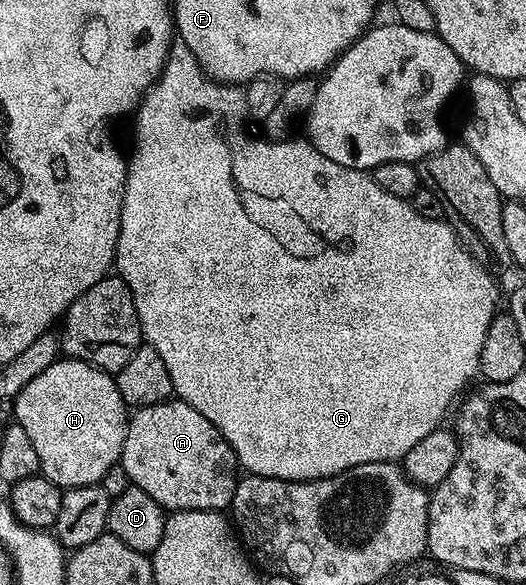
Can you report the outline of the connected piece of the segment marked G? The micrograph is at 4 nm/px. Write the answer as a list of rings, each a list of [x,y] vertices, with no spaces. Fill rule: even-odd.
[[[174,43],[174,44],[171,44],[171,46],[170,46],[170,54],[169,54],[169,55],[168,55],[168,59],[167,59],[167,60],[166,60],[166,62],[165,62],[165,63],[164,63],[164,67],[163,67],[163,68],[162,68],[162,74],[160,74],[160,75],[159,75],[159,77],[158,77],[158,79],[157,79],[157,81],[155,81],[155,82],[154,82],[154,85],[153,85],[153,87],[151,87],[151,89],[149,89],[149,90],[148,90],[148,91],[147,91],[147,92],[146,92],[146,94],[145,94],[145,95],[143,95],[143,97],[142,97],[142,99],[141,99],[141,101],[139,101],[139,103],[138,103],[138,107],[137,107],[137,110],[136,110],[136,112],[135,112],[135,113],[134,113],[134,114],[133,114],[133,117],[132,117],[132,122],[133,122],[133,121],[134,121],[134,146],[132,146],[132,147],[131,147],[131,149],[128,149],[128,160],[127,160],[127,162],[126,162],[126,182],[125,182],[125,183],[124,183],[124,199],[123,199],[123,200],[122,200],[122,206],[121,206],[121,207],[120,207],[120,235],[119,235],[119,236],[118,236],[118,242],[117,242],[117,243],[116,243],[116,251],[115,251],[115,252],[114,252],[114,263],[113,263],[113,268],[114,268],[114,269],[115,269],[115,270],[116,270],[116,273],[117,273],[117,276],[119,276],[119,277],[121,277],[121,279],[122,279],[122,281],[123,281],[123,283],[124,283],[124,284],[126,284],[126,286],[127,286],[127,287],[128,287],[128,288],[130,288],[130,290],[131,290],[131,291],[132,291],[132,299],[133,299],[133,300],[134,300],[134,302],[135,302],[135,303],[136,303],[136,315],[137,315],[137,316],[138,316],[138,318],[139,318],[139,319],[140,319],[140,327],[141,327],[141,328],[142,328],[142,339],[143,339],[143,342],[145,342],[145,344],[148,344],[148,345],[151,345],[151,346],[152,346],[152,348],[154,348],[154,350],[156,350],[156,351],[157,351],[157,353],[158,353],[158,354],[160,354],[160,359],[164,359],[164,363],[165,363],[165,365],[167,365],[167,366],[168,366],[168,376],[169,376],[169,377],[171,377],[171,378],[172,378],[172,387],[173,387],[173,388],[174,388],[174,397],[175,397],[175,398],[177,398],[177,400],[180,400],[180,401],[183,401],[183,402],[184,402],[184,403],[188,403],[188,407],[196,407],[196,411],[200,411],[200,415],[204,415],[204,419],[208,419],[208,423],[212,423],[212,427],[216,427],[216,431],[220,431],[220,435],[224,435],[224,439],[225,439],[225,440],[226,440],[226,442],[228,442],[228,443],[229,443],[229,445],[230,445],[230,446],[231,446],[231,447],[232,447],[232,451],[233,451],[233,452],[234,452],[234,454],[235,454],[235,455],[236,455],[236,459],[237,459],[237,460],[238,460],[238,463],[239,463],[239,466],[241,466],[241,468],[242,468],[242,469],[243,469],[243,470],[245,470],[245,472],[246,472],[246,473],[247,473],[247,474],[250,474],[250,475],[253,475],[253,476],[256,476],[256,477],[271,477],[271,478],[272,478],[272,479],[284,479],[284,480],[285,480],[285,481],[315,481],[315,480],[316,480],[316,479],[324,479],[324,478],[325,478],[325,477],[331,477],[331,476],[332,476],[332,475],[340,475],[340,474],[341,474],[341,473],[343,473],[343,472],[344,472],[344,471],[348,471],[348,470],[349,470],[349,469],[351,469],[351,468],[352,468],[352,467],[356,467],[356,466],[357,466],[357,465],[363,465],[363,464],[364,464],[364,463],[376,463],[376,462],[377,462],[377,461],[392,461],[392,462],[395,462],[395,463],[398,463],[398,462],[401,462],[401,461],[402,461],[402,460],[403,460],[403,457],[405,457],[405,456],[406,456],[406,453],[408,453],[408,452],[410,452],[410,450],[412,450],[412,447],[415,447],[415,445],[416,445],[416,443],[419,443],[419,442],[420,442],[420,440],[422,440],[422,439],[424,439],[424,437],[425,437],[425,436],[426,436],[426,435],[428,435],[428,433],[429,433],[429,432],[432,432],[432,431],[436,431],[436,430],[437,430],[437,429],[438,429],[438,428],[439,428],[439,427],[440,427],[440,426],[441,426],[441,425],[442,425],[442,424],[443,424],[443,422],[445,422],[445,421],[442,421],[442,420],[444,420],[444,419],[445,419],[445,417],[446,417],[446,412],[448,412],[448,411],[449,411],[449,409],[450,409],[450,404],[452,404],[452,403],[453,403],[453,401],[454,401],[454,400],[456,400],[456,401],[455,401],[455,402],[457,402],[457,401],[458,401],[458,400],[459,400],[459,397],[458,397],[458,392],[460,392],[460,391],[461,391],[461,389],[462,389],[462,388],[464,388],[464,387],[465,387],[465,385],[466,385],[466,384],[468,384],[468,383],[469,383],[469,381],[470,381],[470,380],[472,380],[472,379],[473,379],[473,377],[474,377],[474,376],[475,376],[475,377],[476,377],[476,378],[477,378],[477,377],[478,377],[478,376],[479,376],[479,373],[480,373],[480,366],[481,366],[481,364],[482,364],[482,360],[481,360],[481,359],[480,359],[480,351],[481,351],[481,350],[482,350],[482,348],[483,348],[483,347],[484,347],[484,335],[488,335],[488,327],[489,327],[489,326],[490,326],[490,324],[491,324],[491,323],[492,323],[492,319],[493,319],[493,318],[494,318],[494,316],[496,316],[496,314],[497,314],[497,313],[498,313],[498,312],[499,312],[499,309],[500,309],[500,306],[498,306],[498,285],[497,285],[497,283],[496,283],[496,282],[494,282],[494,277],[493,277],[493,275],[492,275],[492,274],[490,274],[490,273],[489,273],[489,271],[490,271],[490,272],[491,272],[491,270],[490,270],[490,269],[489,269],[489,268],[487,268],[487,266],[486,266],[486,265],[485,265],[485,264],[483,264],[483,262],[480,262],[480,261],[477,261],[477,260],[476,260],[476,258],[474,258],[474,256],[473,256],[473,255],[472,255],[472,254],[470,254],[470,253],[469,253],[469,252],[468,252],[468,250],[467,250],[467,249],[466,249],[466,248],[464,248],[464,246],[462,246],[462,241],[461,241],[461,239],[460,239],[460,238],[458,238],[458,235],[457,235],[457,233],[455,233],[455,231],[454,231],[454,229],[453,229],[453,227],[451,227],[451,225],[450,225],[450,223],[449,223],[449,221],[447,221],[447,220],[445,220],[445,219],[443,219],[443,220],[440,220],[440,221],[437,221],[437,220],[436,220],[436,219],[424,219],[424,215],[416,215],[416,211],[415,211],[415,210],[414,210],[414,209],[413,209],[413,208],[412,208],[412,207],[411,207],[411,206],[410,206],[410,203],[409,203],[409,200],[407,200],[407,198],[404,198],[404,197],[397,197],[397,196],[396,196],[396,195],[388,195],[388,194],[387,194],[387,193],[386,193],[386,192],[385,192],[385,191],[384,191],[384,187],[380,187],[380,183],[376,183],[376,179],[375,179],[375,178],[374,178],[374,177],[373,177],[373,176],[372,176],[372,175],[371,175],[371,174],[370,174],[370,173],[369,173],[369,172],[367,172],[367,170],[364,170],[364,169],[353,169],[353,168],[352,168],[352,167],[340,167],[340,163],[332,163],[332,159],[328,159],[328,155],[320,155],[320,151],[319,151],[319,150],[318,150],[318,148],[317,148],[317,147],[315,147],[315,146],[314,146],[314,145],[312,145],[312,144],[310,144],[310,142],[309,142],[309,140],[306,140],[306,139],[302,139],[302,141],[298,141],[298,140],[299,140],[299,139],[291,139],[291,140],[288,140],[288,141],[272,141],[272,140],[269,140],[269,139],[267,139],[267,138],[266,138],[266,137],[265,137],[265,136],[262,136],[262,135],[257,135],[257,136],[258,136],[258,137],[253,137],[253,135],[252,135],[252,134],[250,134],[250,133],[249,133],[249,131],[248,131],[248,130],[246,130],[246,123],[247,123],[247,124],[248,124],[248,114],[247,114],[247,108],[246,108],[246,103],[245,103],[245,95],[244,95],[244,92],[243,92],[243,90],[242,90],[242,89],[241,89],[241,88],[239,88],[239,86],[237,86],[237,85],[227,85],[227,84],[225,84],[225,83],[223,83],[223,82],[221,82],[221,81],[214,81],[214,80],[213,80],[213,79],[212,79],[212,78],[210,78],[210,76],[209,76],[209,75],[208,75],[208,74],[206,74],[206,73],[204,73],[204,72],[202,72],[202,68],[201,68],[201,67],[200,67],[200,63],[199,63],[199,62],[198,62],[198,60],[197,60],[197,59],[196,59],[196,55],[192,55],[192,51],[188,51],[188,47],[187,47],[187,46],[186,46],[186,45],[183,45],[183,44],[181,44],[181,43]]]

